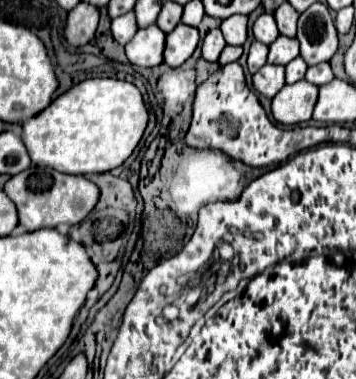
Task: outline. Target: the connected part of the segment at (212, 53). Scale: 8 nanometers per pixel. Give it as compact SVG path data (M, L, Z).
M213 29L213 31L209 31L207 35L205 35L205 39L203 39L203 59L207 59L207 61L217 61L217 57L221 55L221 49L225 47L227 43L225 43L225 39L223 39L223 33L221 33L221 29Z

